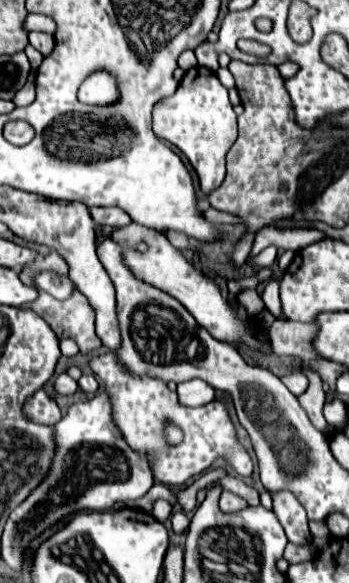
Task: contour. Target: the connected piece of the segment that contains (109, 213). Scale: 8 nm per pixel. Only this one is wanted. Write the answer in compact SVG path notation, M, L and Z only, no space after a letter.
M117 206L91 208L91 216L97 224L115 226L115 228L119 228L119 226L131 222L131 218L125 216L125 212Z

